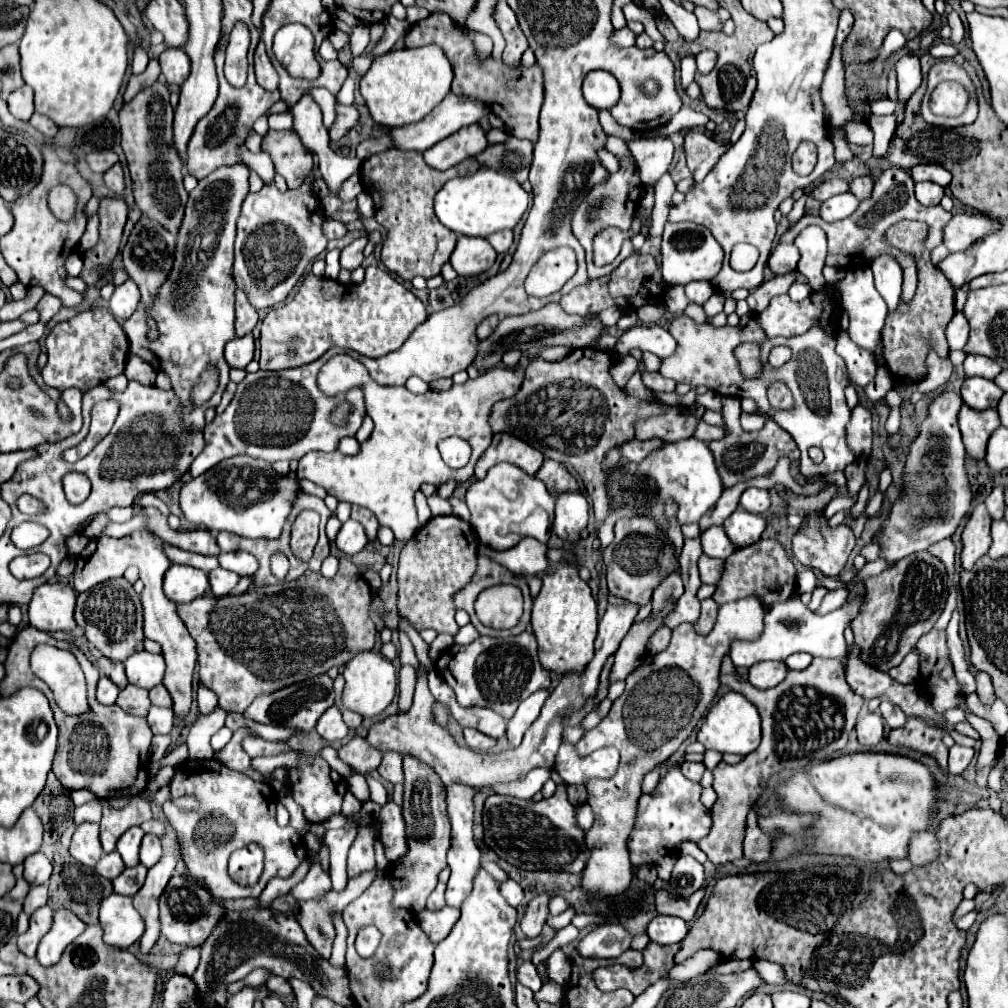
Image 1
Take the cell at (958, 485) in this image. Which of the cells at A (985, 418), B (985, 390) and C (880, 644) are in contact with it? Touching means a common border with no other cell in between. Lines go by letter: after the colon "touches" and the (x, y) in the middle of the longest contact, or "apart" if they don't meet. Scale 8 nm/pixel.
A: touches (960, 432)
B: touches (960, 396)
C: touches (907, 555)

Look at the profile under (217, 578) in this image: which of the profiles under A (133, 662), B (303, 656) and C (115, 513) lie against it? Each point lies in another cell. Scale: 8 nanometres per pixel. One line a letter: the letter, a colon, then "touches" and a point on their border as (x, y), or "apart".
A: apart
B: touches (222, 596)
C: apart

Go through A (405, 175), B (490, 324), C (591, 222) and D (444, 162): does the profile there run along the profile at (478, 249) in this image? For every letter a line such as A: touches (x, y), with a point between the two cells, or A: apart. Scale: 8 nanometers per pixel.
A: touches (453, 249)
B: apart
C: apart
D: apart

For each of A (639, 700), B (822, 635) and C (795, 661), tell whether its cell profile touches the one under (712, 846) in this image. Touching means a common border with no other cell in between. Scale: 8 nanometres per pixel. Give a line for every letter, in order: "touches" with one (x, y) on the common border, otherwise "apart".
A: touches (720, 669)
B: touches (829, 657)
C: touches (804, 668)

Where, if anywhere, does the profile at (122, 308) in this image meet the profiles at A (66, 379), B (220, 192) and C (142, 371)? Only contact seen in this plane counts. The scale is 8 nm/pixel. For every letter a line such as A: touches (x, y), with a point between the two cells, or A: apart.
A: touches (112, 314)
B: touches (130, 316)
C: apart

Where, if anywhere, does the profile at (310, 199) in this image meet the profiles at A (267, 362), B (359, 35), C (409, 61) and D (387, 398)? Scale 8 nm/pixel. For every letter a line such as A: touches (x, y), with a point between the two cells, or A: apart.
A: touches (279, 304)
B: apart
C: apart
D: apart

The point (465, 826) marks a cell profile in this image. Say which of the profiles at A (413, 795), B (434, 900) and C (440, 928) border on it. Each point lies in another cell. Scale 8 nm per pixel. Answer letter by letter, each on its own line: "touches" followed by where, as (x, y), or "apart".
A: touches (450, 826)
B: touches (444, 894)
C: touches (452, 906)

